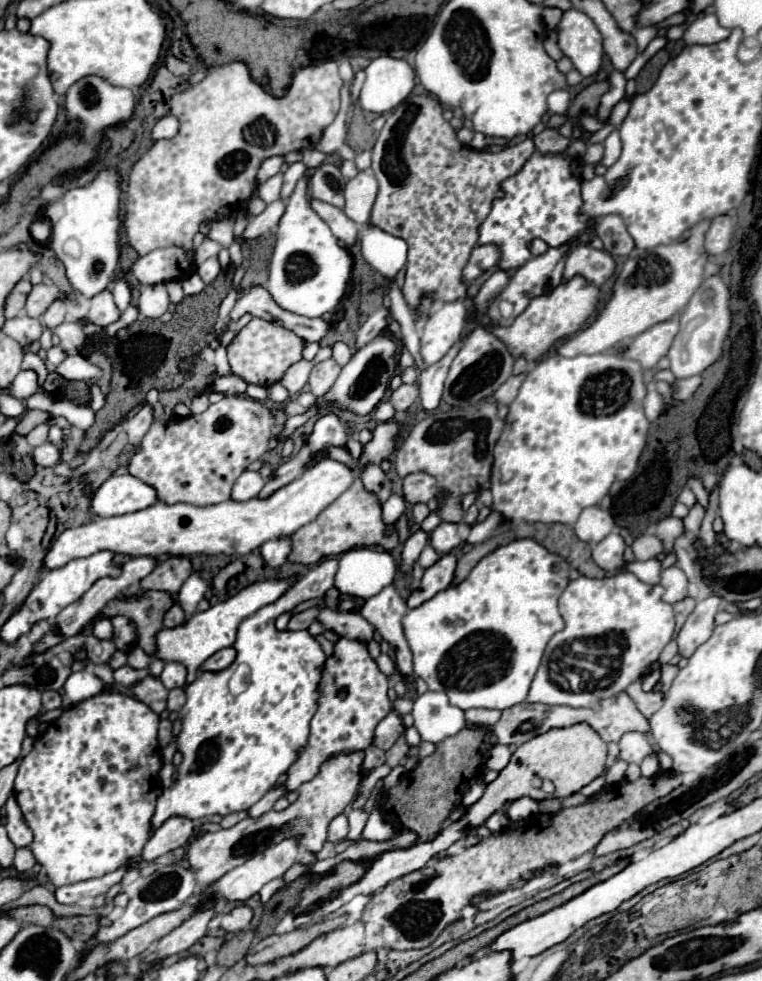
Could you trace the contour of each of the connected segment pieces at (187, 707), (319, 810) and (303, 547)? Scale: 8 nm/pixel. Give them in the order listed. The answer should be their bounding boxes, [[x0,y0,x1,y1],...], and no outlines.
[[149,559,337,835],[187,751,363,889],[287,477,399,565]]

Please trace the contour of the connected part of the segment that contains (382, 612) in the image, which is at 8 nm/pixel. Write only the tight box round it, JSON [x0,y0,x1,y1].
[359,587,413,681]

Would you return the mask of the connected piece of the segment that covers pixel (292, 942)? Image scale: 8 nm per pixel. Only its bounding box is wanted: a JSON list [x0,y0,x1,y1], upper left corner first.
[247,915,347,965]

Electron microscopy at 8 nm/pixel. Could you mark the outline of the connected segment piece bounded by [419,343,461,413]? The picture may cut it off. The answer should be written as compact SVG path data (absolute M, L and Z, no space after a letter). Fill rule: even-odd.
M455 343L451 347L451 351L435 365L429 365L425 371L419 373L419 391L421 391L421 397L419 397L419 405L425 413L435 413L439 403L441 403L441 397L443 397L443 383L445 383L445 377L447 377L447 371L449 371L449 365L455 357L455 353L459 351L461 343Z

